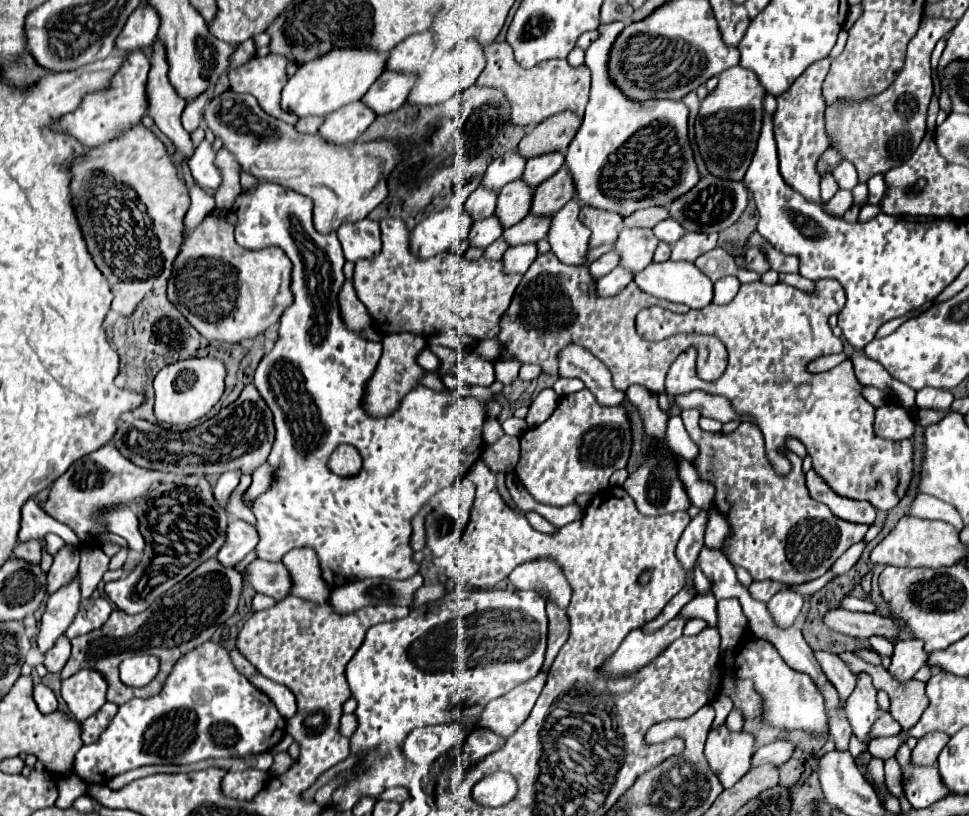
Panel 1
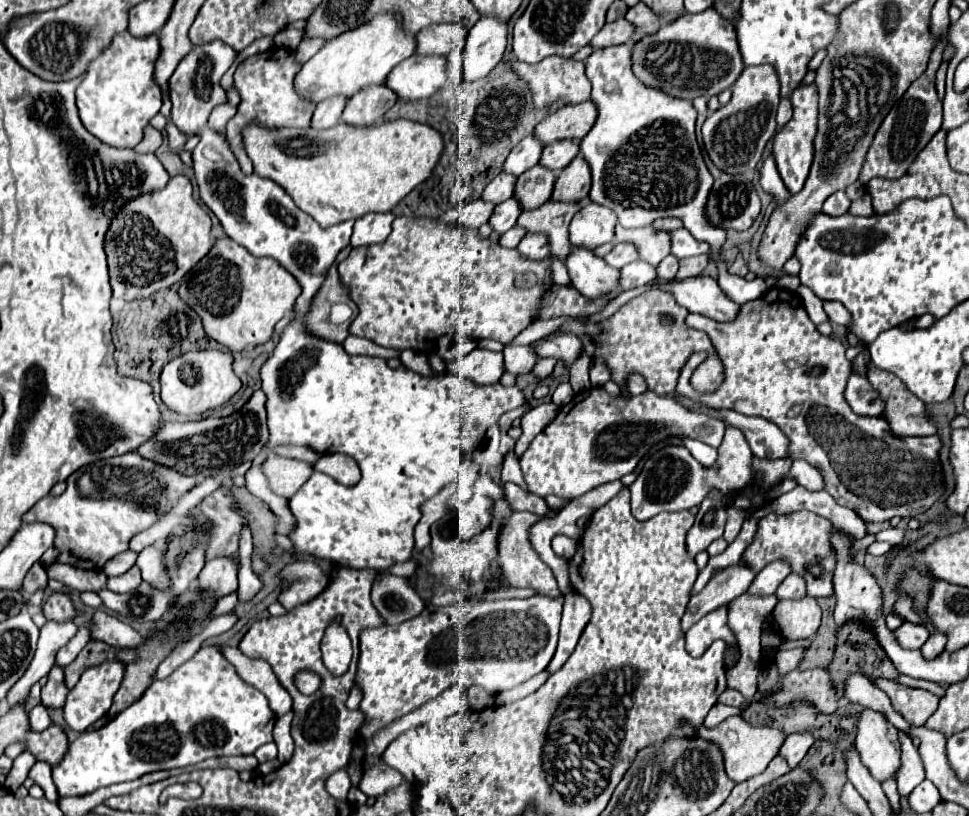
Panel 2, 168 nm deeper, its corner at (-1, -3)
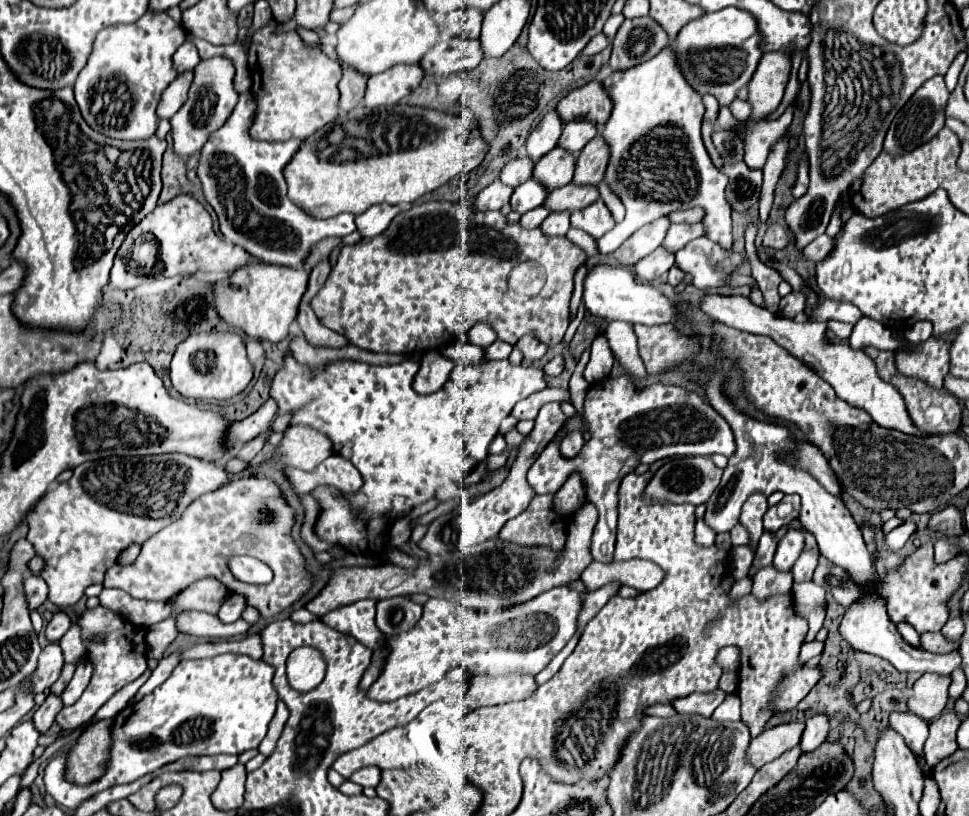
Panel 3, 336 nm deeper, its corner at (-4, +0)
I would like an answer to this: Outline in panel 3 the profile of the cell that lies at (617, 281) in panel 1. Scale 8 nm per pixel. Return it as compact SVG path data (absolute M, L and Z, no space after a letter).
M656 248L652 254L642 258L638 264L634 264L634 272L638 278L652 282L654 278L660 278L674 266L674 254L670 254L664 248Z

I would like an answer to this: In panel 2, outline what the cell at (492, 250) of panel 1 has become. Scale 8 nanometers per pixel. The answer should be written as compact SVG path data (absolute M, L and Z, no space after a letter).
M513 227L513 229L509 229L507 233L503 233L501 235L501 239L499 239L499 243L503 245L503 247L509 247L509 249L515 249L517 245L519 245L519 241L523 239L523 235L525 235L525 229L523 227Z

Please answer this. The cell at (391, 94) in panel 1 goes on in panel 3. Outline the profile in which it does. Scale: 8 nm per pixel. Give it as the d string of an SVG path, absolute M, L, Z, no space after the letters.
M452 38L448 42L438 42L420 60L420 68L426 76L444 78L464 70L474 70L482 62L482 50L478 40Z

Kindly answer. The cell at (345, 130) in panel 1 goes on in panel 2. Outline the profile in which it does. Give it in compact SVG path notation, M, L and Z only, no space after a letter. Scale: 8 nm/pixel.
M385 83L365 87L353 95L343 111L343 121L351 125L373 125L381 123L383 115L395 105L397 93L389 89Z

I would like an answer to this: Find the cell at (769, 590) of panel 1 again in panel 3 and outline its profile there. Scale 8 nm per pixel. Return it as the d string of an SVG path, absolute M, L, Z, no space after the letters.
M790 530L780 542L774 554L774 568L776 570L790 570L792 564L798 560L804 548L804 536L798 530Z

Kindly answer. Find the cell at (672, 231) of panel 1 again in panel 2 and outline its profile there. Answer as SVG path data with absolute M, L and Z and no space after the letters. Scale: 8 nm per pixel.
M677 229L671 235L673 235L671 253L677 259L685 259L685 257L693 257L693 255L703 255L703 253L709 251L709 247L705 247L705 243L697 243L697 239L693 239L689 235L689 231L685 231L685 229Z

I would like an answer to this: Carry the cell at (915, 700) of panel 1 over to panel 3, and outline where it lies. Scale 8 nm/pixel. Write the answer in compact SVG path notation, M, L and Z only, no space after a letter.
M924 674L914 682L912 696L908 698L908 710L924 720L932 720L942 714L948 702L950 676Z

